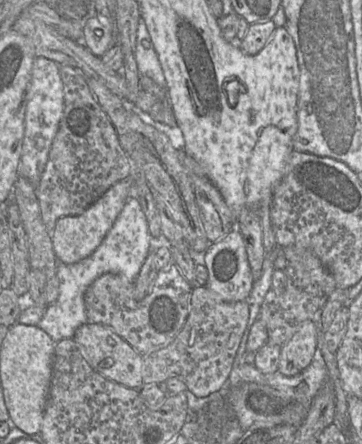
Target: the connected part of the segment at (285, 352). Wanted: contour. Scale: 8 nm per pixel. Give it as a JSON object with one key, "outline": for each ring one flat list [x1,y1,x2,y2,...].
{"outline":[[307,320,282,346,278,372,287,377,295,376,307,368,316,357,317,328,312,320]]}

